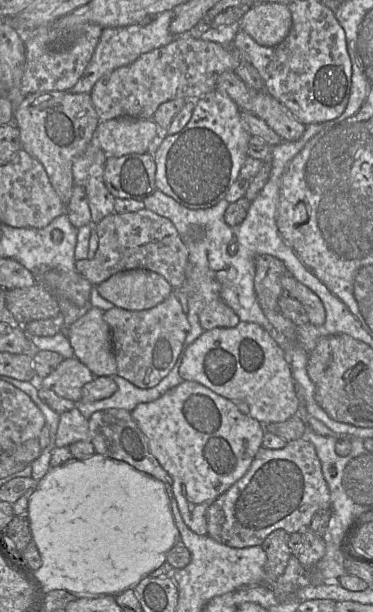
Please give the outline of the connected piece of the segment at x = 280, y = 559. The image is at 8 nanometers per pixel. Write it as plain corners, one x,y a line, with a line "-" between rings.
275,530
270,533
263,543
267,560
264,566
265,584
259,586
273,586
276,580
284,573
292,554
288,547
290,535
284,530

